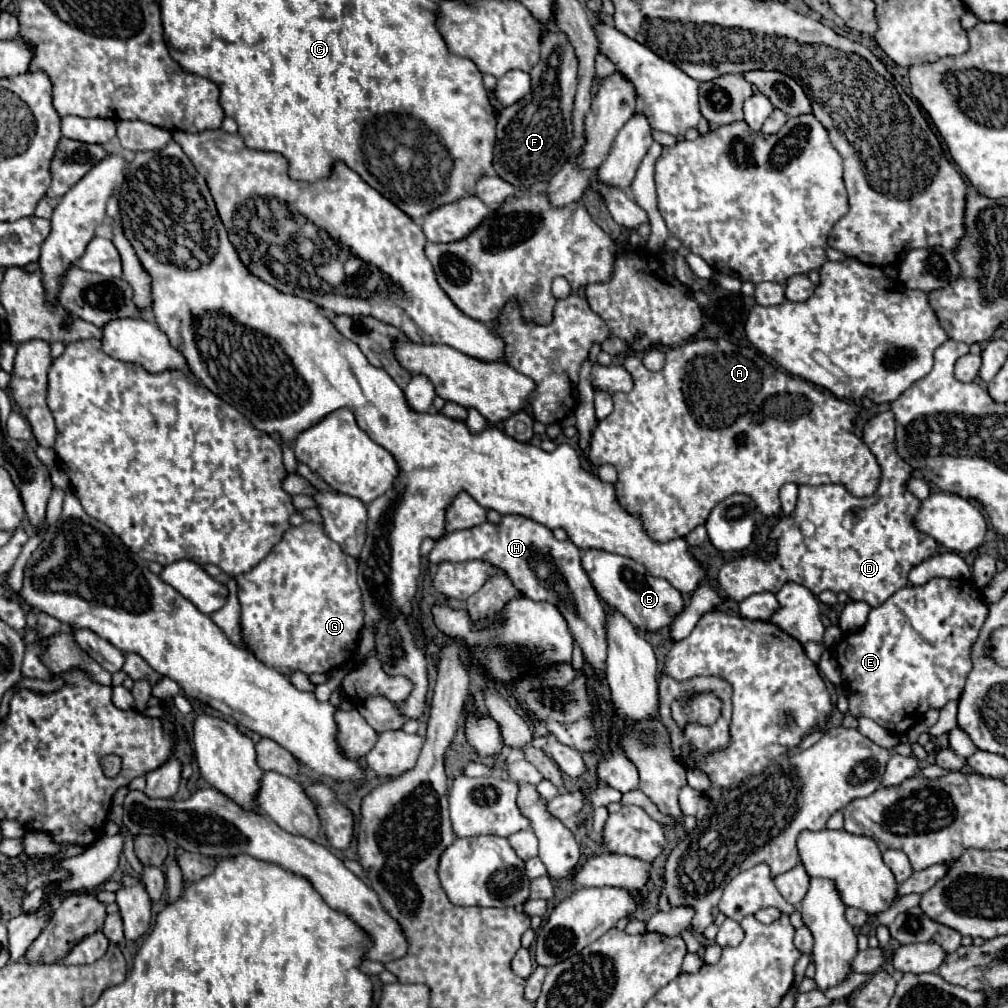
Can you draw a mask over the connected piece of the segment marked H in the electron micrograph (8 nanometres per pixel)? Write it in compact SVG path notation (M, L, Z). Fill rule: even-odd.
M504 515L500 525L492 525L492 523L484 523L480 527L470 527L470 529L460 529L450 533L444 539L438 539L432 553L428 555L428 559L432 559L432 563L442 563L442 561L468 561L468 559L484 559L490 561L492 565L500 567L506 571L506 575L510 577L510 581L514 583L514 587L524 593L526 597L534 599L534 601L548 601L552 605L556 605L560 609L560 613L564 615L564 619L568 621L570 633L574 637L574 641L578 643L578 647L582 649L584 655L584 663L588 665L588 671L592 673L592 677L596 681L600 681L604 677L604 657L608 651L608 637L604 637L604 617L606 617L606 609L600 601L600 597L596 595L586 571L580 565L580 549L572 543L572 541L558 541L552 537L552 531L528 517L522 515Z

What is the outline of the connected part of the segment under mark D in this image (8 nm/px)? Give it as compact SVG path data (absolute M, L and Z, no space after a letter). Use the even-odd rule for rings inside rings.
M890 409L866 421L862 441L870 445L870 451L882 467L882 481L876 493L858 499L848 495L842 485L800 485L794 513L782 515L770 531L776 553L768 557L762 551L756 551L734 559L720 569L718 595L722 597L722 603L742 601L764 591L778 593L782 585L798 583L808 587L814 595L828 589L834 593L844 591L854 601L866 601L870 607L878 607L892 593L908 585L908 571L914 565L936 553L938 543L914 525L922 501L908 491L914 469L896 453L896 419ZM854 509L864 509L864 517L848 529L842 521L844 515ZM804 519L812 523L812 533L802 531Z

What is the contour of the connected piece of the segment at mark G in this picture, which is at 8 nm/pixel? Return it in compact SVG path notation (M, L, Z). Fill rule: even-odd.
M306 521L302 523L300 527L290 527L282 541L248 573L242 573L236 577L236 583L238 583L238 601L240 601L240 607L242 607L242 613L240 613L240 629L242 629L242 643L246 645L248 651L254 653L256 659L260 659L264 665L280 671L282 675L290 675L294 671L300 671L300 673L328 673L330 669L336 669L340 663L346 661L346 657L356 649L356 641L360 637L360 629L364 625L364 607L362 607L362 601L360 601L360 587L356 583L356 559L354 557L348 557L340 545L336 545L326 533L324 533L324 527L318 525L318 523L312 523L312 521Z

